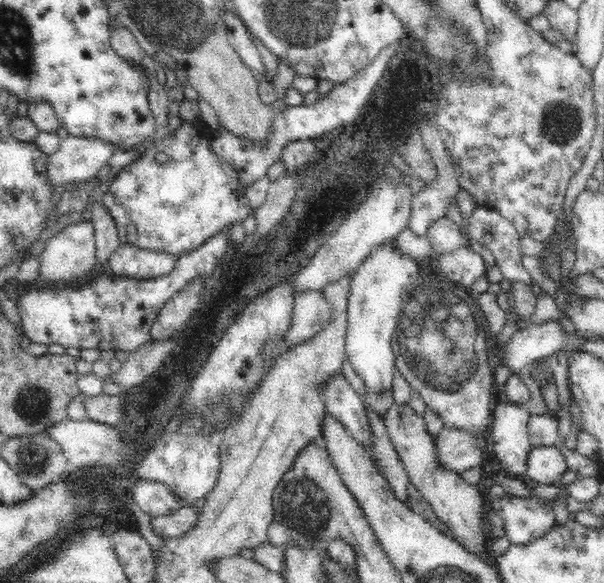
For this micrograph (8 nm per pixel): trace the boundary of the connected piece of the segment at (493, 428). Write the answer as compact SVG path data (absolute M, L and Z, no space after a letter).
M496 401L492 409L489 434L492 452L504 474L522 478L527 472L527 458L533 447L528 436L530 411L526 404Z

